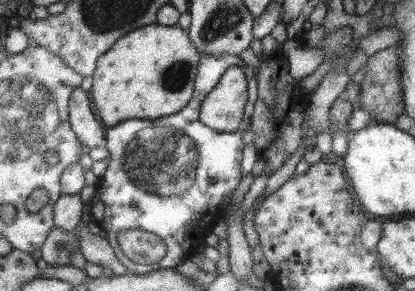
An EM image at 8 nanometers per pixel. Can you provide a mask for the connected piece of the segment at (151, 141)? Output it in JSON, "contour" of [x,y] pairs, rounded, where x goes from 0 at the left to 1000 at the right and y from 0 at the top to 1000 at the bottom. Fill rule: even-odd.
{"contour":[[[484,192],[472,306],[441,378],[398,409],[308,409],[260,440],[251,491],[265,550],[253,595],[236,608],[212,704],[222,759],[253,794],[277,890],[311,938],[359,942],[376,928],[419,924],[427,907],[465,880],[480,842],[506,828],[506,794],[523,753],[533,684],[557,670],[581,615],[576,553],[586,457],[600,436],[605,375],[624,347],[619,296],[610,237],[573,192]],[[557,227],[581,234],[595,268],[598,344],[571,450],[533,457],[489,430],[477,395],[494,330]],[[308,787],[352,794],[390,821],[400,849],[398,880],[373,907],[318,904],[296,876],[282,828],[282,804]]]}

